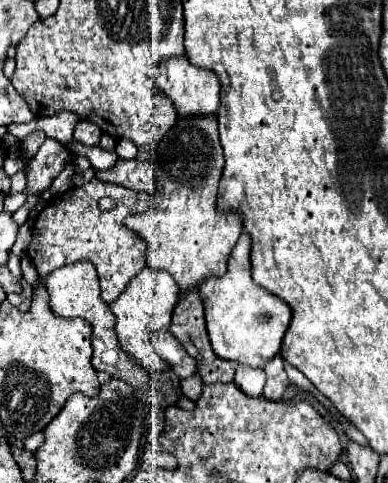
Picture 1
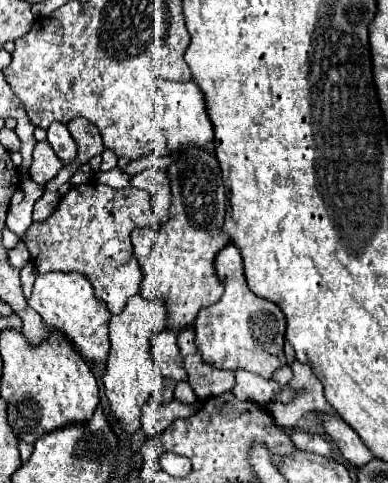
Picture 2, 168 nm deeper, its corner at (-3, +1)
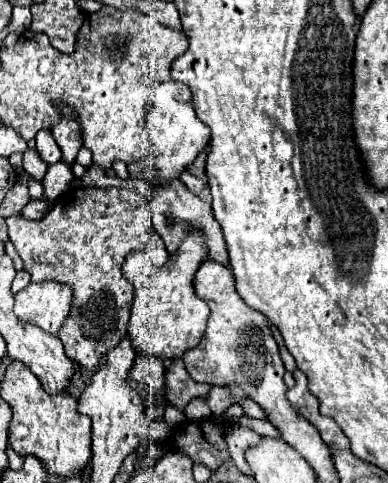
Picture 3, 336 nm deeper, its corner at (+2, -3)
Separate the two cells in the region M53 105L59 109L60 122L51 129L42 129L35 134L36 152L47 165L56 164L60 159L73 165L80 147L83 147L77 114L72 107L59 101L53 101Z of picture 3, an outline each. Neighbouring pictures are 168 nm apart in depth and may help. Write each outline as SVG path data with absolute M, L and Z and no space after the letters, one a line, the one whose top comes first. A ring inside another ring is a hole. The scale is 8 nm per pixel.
M53 101L53 105L60 112L60 122L51 128L52 136L61 151L61 159L67 164L75 164L80 147L83 147L83 134L81 132L76 112L72 107Z
M42 129L35 134L35 145L38 156L47 165L56 164L61 159L61 151L52 136L51 129Z

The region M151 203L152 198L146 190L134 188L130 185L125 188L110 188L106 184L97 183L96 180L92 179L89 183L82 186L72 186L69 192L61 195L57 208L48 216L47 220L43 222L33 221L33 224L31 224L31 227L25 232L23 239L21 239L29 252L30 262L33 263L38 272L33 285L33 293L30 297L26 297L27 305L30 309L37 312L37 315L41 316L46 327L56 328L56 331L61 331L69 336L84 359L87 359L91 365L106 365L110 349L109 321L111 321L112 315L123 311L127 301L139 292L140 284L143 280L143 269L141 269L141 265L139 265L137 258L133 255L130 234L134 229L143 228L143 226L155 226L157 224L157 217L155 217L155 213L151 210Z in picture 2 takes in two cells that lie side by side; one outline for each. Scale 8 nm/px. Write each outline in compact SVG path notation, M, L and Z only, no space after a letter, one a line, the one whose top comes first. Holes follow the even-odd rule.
M92 179L82 186L72 186L69 192L61 195L57 208L43 222L34 222L23 235L23 243L30 255L30 262L38 274L47 272L80 272L87 276L93 285L95 296L106 302L112 315L119 314L127 301L138 294L143 280L143 269L133 255L130 234L134 229L143 226L155 226L157 217L151 210L152 198L149 192L139 188L110 188L106 184L97 183Z
M47 272L37 274L30 297L26 297L30 309L40 315L48 328L56 328L69 336L84 359L91 365L106 365L109 358L109 321L112 314L106 302L95 296L93 285L80 272Z

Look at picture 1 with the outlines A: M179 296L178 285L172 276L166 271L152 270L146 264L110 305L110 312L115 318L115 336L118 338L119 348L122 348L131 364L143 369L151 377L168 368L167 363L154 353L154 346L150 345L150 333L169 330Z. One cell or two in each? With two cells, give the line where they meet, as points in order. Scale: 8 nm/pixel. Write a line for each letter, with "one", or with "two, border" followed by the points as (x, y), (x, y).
A: one

